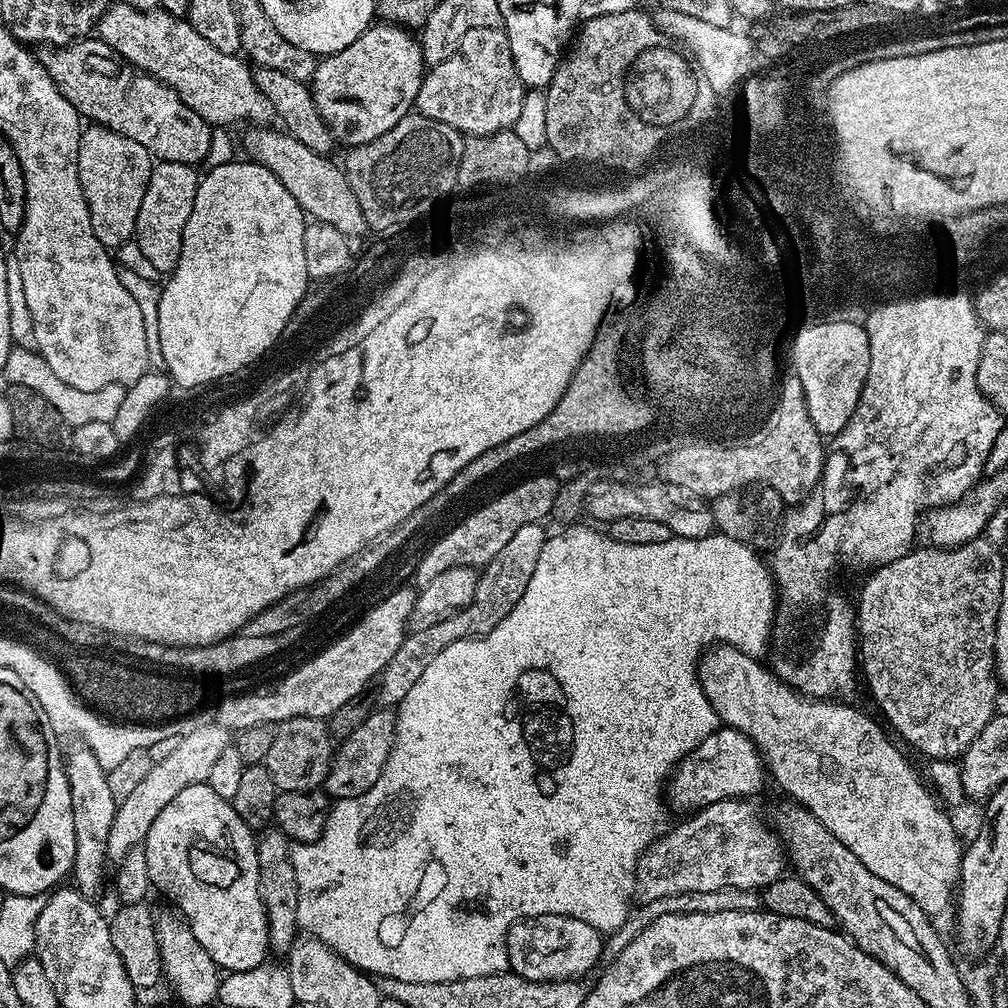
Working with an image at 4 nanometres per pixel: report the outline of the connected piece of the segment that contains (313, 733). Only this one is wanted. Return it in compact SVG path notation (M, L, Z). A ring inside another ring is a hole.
M295 716L275 725L276 733L270 750L266 753L263 765L269 774L276 777L277 789L286 792L310 792L319 789L324 782L324 775L328 773L328 766L334 755L334 740L328 737L328 728L323 724L320 716ZM312 768L312 776L304 776Z

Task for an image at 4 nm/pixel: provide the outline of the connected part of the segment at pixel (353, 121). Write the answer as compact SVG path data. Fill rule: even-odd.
M376 22L369 26L365 32L346 50L338 50L334 54L323 57L312 71L310 91L312 101L324 125L332 133L333 141L344 143L344 146L365 144L390 130L390 126L397 124L403 116L413 111L416 95L421 82L426 75L426 67L421 53L421 45L411 40L405 29L387 22Z

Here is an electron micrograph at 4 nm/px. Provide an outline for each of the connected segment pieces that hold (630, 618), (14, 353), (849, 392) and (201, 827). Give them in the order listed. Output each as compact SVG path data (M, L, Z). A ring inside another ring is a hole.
M572 526L567 530L560 530L557 536L552 534L547 537L542 546L541 557L536 563L534 574L530 578L530 582L523 585L522 591L524 593L517 598L516 605L508 613L505 611L495 621L495 623L497 622L496 625L493 623L483 634L473 635L467 640L450 642L450 646L446 646L446 650L442 650L442 654L438 654L434 658L434 662L430 662L430 666L426 666L426 670L422 670L422 678L418 678L418 682L414 682L414 686L410 686L406 698L402 698L402 702L395 709L396 730L392 733L392 749L386 758L386 764L382 766L382 774L378 778L378 782L374 782L374 786L370 786L370 790L366 790L366 794L358 794L358 798L335 801L325 815L324 828L319 836L307 842L296 842L291 845L294 874L300 879L301 889L304 889L300 893L296 908L340 908L340 916L344 916L344 928L352 928L352 956L356 956L356 960L360 960L359 969L368 972L372 970L375 973L373 975L396 977L404 982L454 982L456 979L507 973L510 968L508 963L508 928L517 920L545 916L546 914L558 914L559 916L578 918L582 922L594 926L597 932L610 934L619 928L629 916L630 907L628 908L628 900L624 897L624 875L627 872L629 875L635 869L637 860L643 855L645 849L662 832L660 823L664 820L665 804L662 799L662 789L666 784L666 775L673 769L674 765L691 754L697 746L706 742L706 738L710 738L710 734L714 734L722 724L720 717L717 716L711 703L707 700L698 677L696 659L700 656L700 647L706 644L712 632L729 632L732 635L739 635L742 630L748 630L752 627L758 630L757 635L759 637L767 637L770 632L770 624L767 619L763 619L763 616L771 617L773 615L776 596L774 582L770 577L767 565L756 560L754 554L756 552L751 547L732 537L709 534L701 536L698 540L673 538L666 542L638 545L616 540L611 534L604 533L603 536L602 533L595 532L592 528L580 527ZM360 948L368 948L368 956L364 956L364 952L360 952Z
M16 346L9 352L6 362L2 366L2 372L8 379L9 385L26 386L30 390L34 390L34 394L42 394L42 398L46 398L46 402L50 402L50 406L54 406L54 410L58 410L58 414L62 414L64 421L72 428L83 426L85 422L111 424L114 414L118 414L118 406L122 406L122 398L126 391L125 385L102 386L102 390L93 392L74 390L70 386L66 386L66 382L62 382L62 378L58 378L58 374L54 374L54 370L50 370L50 366L46 366L46 362L41 358L39 352L31 347L28 348Z
M825 319L825 324L812 324L795 333L790 353L798 365L797 376L802 380L806 404L814 426L821 437L835 438L850 422L870 370L870 342L868 329L855 319L836 322Z
M207 782L190 784L184 790L178 790L178 794L174 794L174 798L170 798L170 802L166 802L166 806L162 806L162 812L158 814L158 818L154 818L154 826L150 826L150 830L142 843L146 850L146 866L150 869L152 888L155 891L160 891L164 896L169 896L180 907L178 909L179 915L190 926L194 938L198 938L198 942L204 947L206 954L210 954L210 958L216 964L217 969L223 970L225 973L259 968L265 963L264 955L269 955L270 952L268 947L268 920L264 914L264 903L260 898L260 867L256 853L257 843L258 840L253 829L248 828L246 822L242 822L242 818L238 818L231 800L224 800L218 794L214 794L214 790Z

